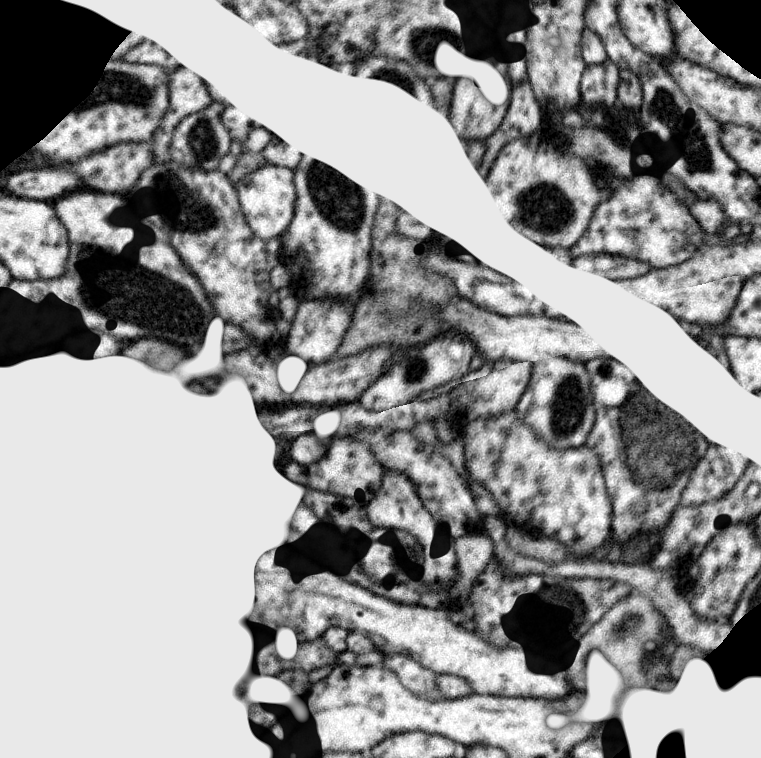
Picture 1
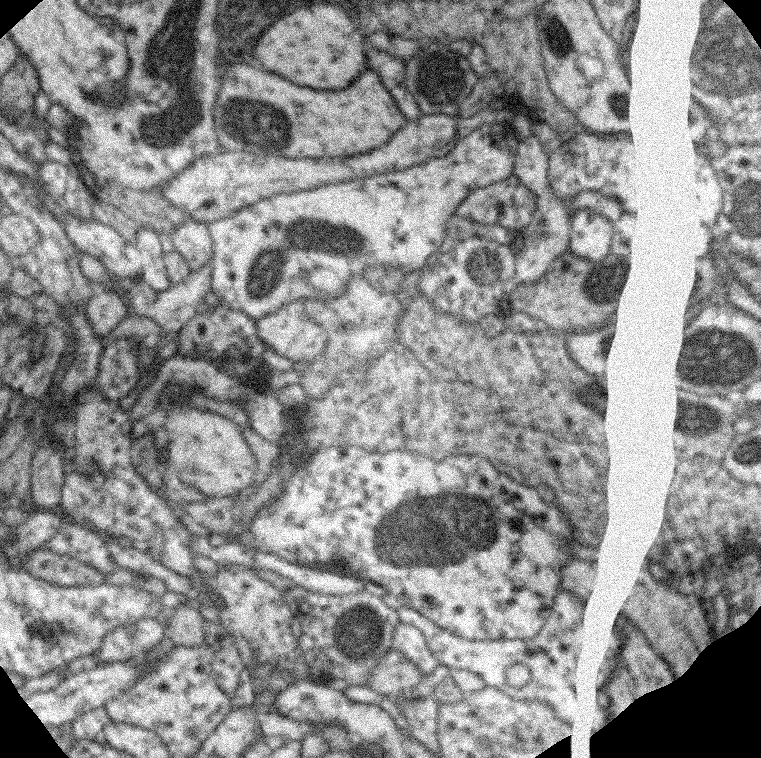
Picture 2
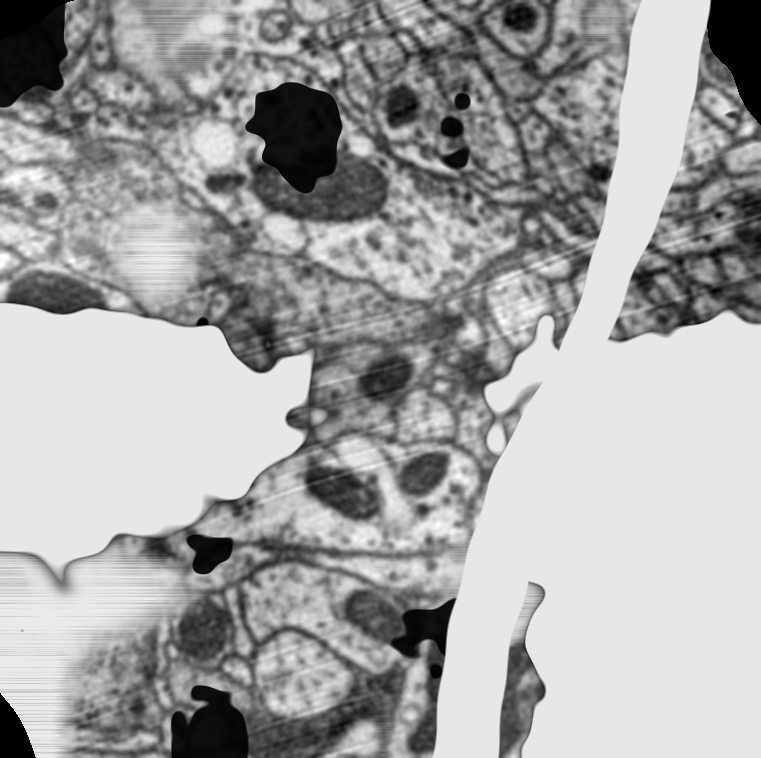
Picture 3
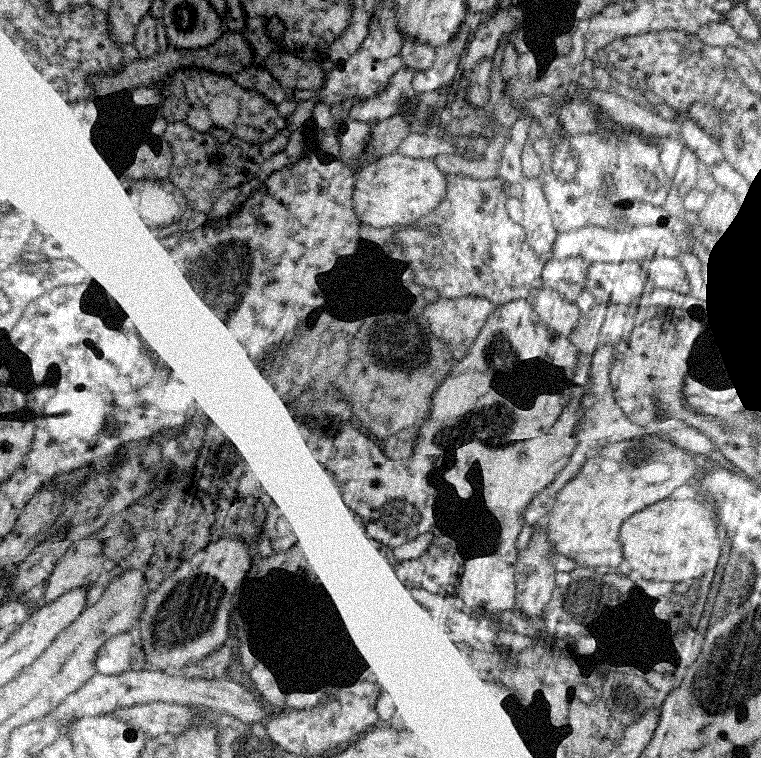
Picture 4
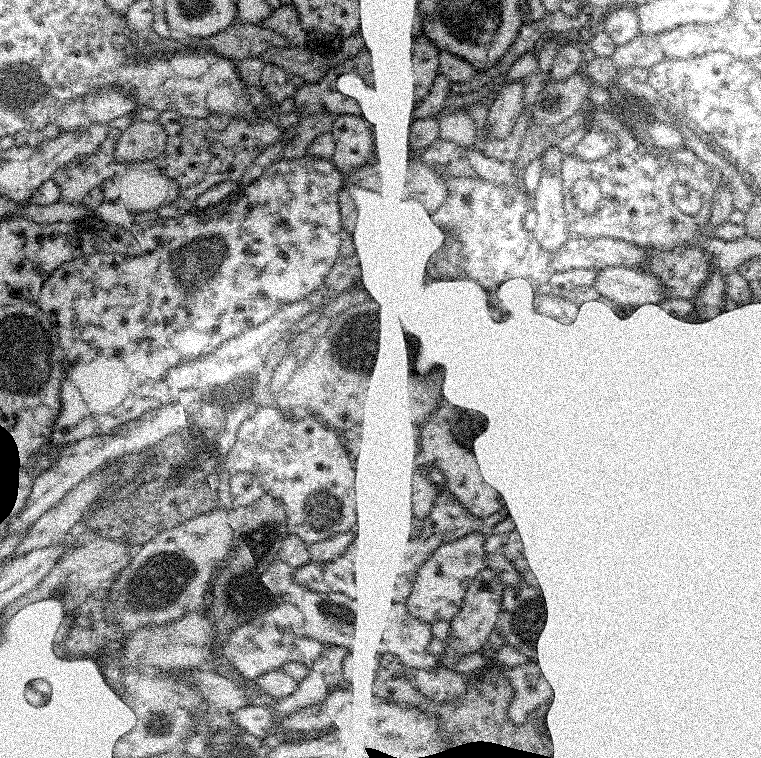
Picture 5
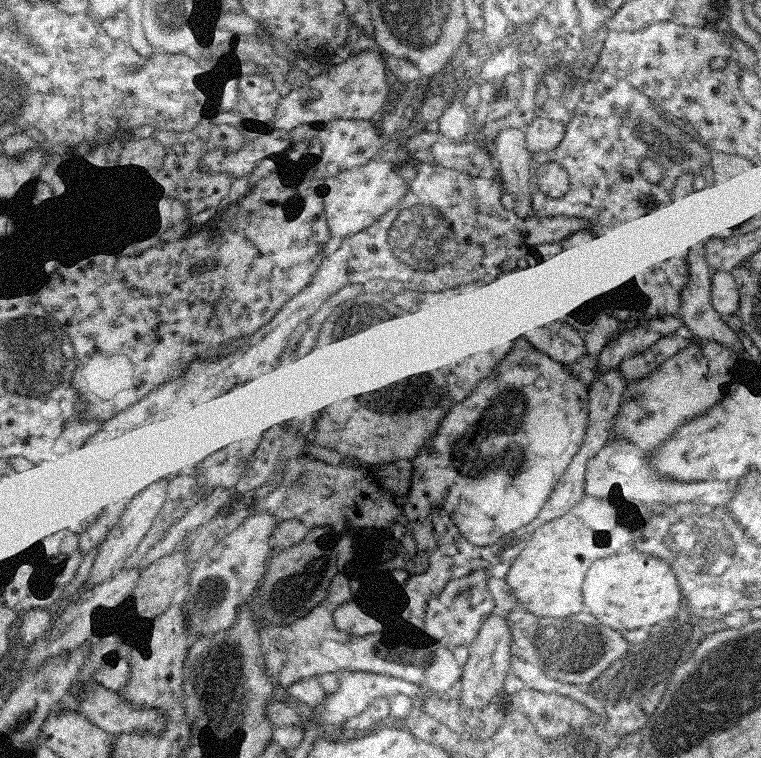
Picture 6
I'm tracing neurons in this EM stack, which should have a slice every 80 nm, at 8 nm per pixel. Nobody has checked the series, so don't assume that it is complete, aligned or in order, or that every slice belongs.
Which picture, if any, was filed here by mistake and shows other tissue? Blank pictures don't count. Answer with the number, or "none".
1

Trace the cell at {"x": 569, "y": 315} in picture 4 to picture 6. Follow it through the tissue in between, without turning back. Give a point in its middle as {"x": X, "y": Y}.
{"x": 559, "y": 340}

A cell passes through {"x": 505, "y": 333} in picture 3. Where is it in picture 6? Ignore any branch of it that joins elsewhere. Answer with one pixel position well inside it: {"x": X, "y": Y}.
{"x": 357, "y": 198}

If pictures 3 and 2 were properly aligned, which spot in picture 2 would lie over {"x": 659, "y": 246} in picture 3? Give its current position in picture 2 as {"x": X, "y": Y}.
{"x": 138, "y": 588}

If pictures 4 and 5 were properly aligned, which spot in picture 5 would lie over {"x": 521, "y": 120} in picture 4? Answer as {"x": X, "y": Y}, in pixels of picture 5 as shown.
{"x": 550, "y": 137}

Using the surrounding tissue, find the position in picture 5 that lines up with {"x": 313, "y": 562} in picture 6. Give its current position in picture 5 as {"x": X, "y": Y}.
{"x": 265, "y": 520}

